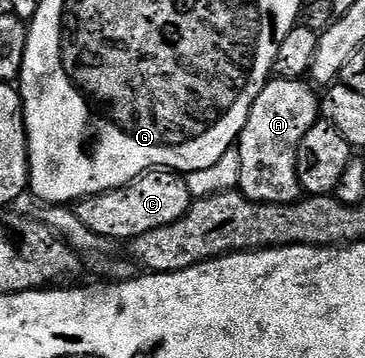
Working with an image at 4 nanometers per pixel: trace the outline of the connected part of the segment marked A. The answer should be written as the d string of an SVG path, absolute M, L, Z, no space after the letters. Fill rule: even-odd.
M275 76L267 81L260 95L256 95L256 103L252 103L252 111L248 111L248 119L236 142L240 155L238 189L248 199L256 203L292 203L303 196L302 184L298 178L300 143L304 135L308 135L310 128L320 120L320 97L313 91L315 92L305 80L293 81L287 77Z

